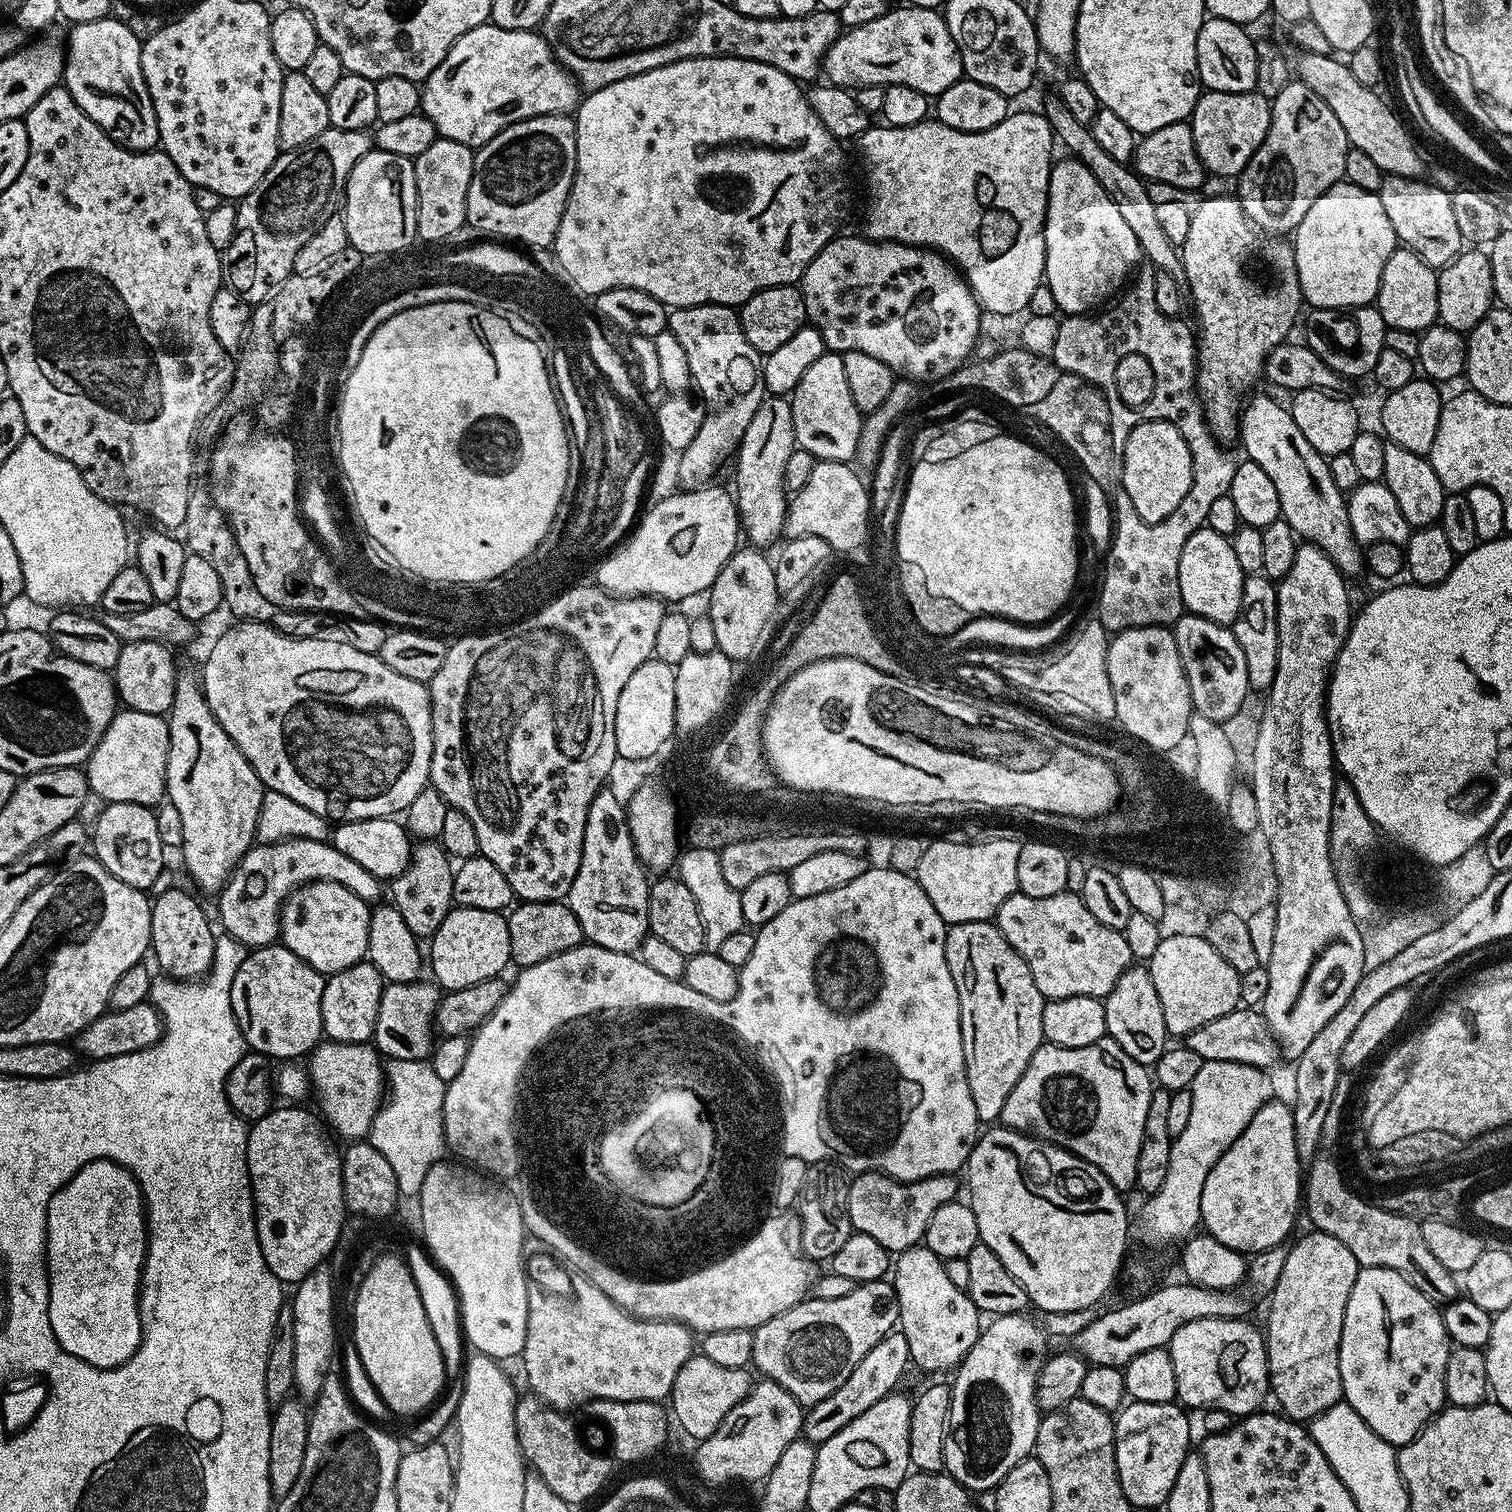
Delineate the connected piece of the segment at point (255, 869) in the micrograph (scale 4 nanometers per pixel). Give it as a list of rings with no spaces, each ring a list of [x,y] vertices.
[[[279,840],[276,844],[257,843],[239,860],[228,877],[227,884],[218,893],[219,927],[249,950],[277,943],[280,934],[280,909],[285,900],[303,884],[312,884],[315,880],[338,882],[358,894],[358,898],[369,902],[381,899],[381,881],[363,866],[358,866],[358,862],[346,858],[346,854],[342,854],[342,850],[335,848],[331,842]]]

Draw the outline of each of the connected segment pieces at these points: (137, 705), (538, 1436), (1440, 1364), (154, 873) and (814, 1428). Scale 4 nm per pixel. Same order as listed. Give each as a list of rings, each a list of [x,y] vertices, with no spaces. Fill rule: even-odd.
[[[153,639],[130,641],[121,647],[114,669],[114,683],[119,703],[127,711],[155,716],[171,713],[178,675],[171,652],[167,643]]]
[[[525,1394],[525,1396],[521,1395],[516,1401],[516,1429],[518,1430],[518,1442],[520,1443],[520,1451],[524,1453],[525,1461],[527,1461],[531,1467],[532,1464],[534,1467],[536,1467],[533,1468],[535,1475],[540,1476],[542,1478],[542,1482],[546,1482],[546,1486],[550,1486],[550,1490],[554,1490],[554,1494],[558,1494],[558,1498],[562,1498],[567,1504],[579,1506],[583,1500],[588,1500],[591,1498],[591,1496],[596,1496],[599,1494],[600,1487],[602,1487],[603,1484],[607,1482],[608,1475],[610,1475],[612,1472],[612,1464],[607,1460],[606,1457],[599,1456],[599,1454],[596,1452],[591,1452],[591,1450],[588,1449],[582,1441],[580,1441],[580,1436],[578,1433],[576,1433],[576,1428],[574,1425],[572,1425],[572,1420],[568,1416],[571,1415],[565,1414],[559,1408],[548,1407],[548,1405],[545,1404],[543,1400],[539,1400],[537,1396],[531,1394]]]
[[[1361,1268],[1354,1278],[1354,1290],[1346,1302],[1346,1318],[1342,1322],[1342,1338],[1338,1350],[1338,1366],[1342,1374],[1343,1399],[1386,1442],[1393,1446],[1408,1444],[1428,1421],[1445,1407],[1444,1379],[1446,1362],[1453,1345],[1444,1325],[1444,1313],[1418,1286],[1414,1286],[1398,1270]]]
[[[105,803],[104,812],[90,832],[91,847],[96,847],[95,859],[99,860],[102,866],[106,866],[106,870],[110,870],[114,878],[126,882],[126,886],[134,886],[141,890],[148,890],[164,868],[166,847],[160,841],[161,821],[152,812],[155,811],[146,804]]]
[[[899,1330],[887,1332],[878,1342],[878,1346],[874,1346],[874,1350],[870,1350],[870,1354],[866,1354],[866,1358],[858,1362],[858,1366],[854,1366],[854,1374],[850,1374],[850,1378],[846,1378],[846,1382],[842,1382],[842,1386],[838,1386],[838,1390],[830,1394],[830,1398],[807,1409],[802,1429],[803,1439],[810,1440],[817,1446],[824,1444],[830,1438],[834,1438],[838,1430],[854,1422],[858,1414],[866,1414],[866,1410],[870,1410],[874,1402],[895,1393],[899,1389],[896,1387],[899,1386],[904,1371],[910,1368],[911,1358],[910,1346],[906,1346],[906,1338],[901,1332]]]

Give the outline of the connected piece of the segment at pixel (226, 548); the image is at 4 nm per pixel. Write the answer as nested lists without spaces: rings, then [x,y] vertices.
[[[193,491],[192,497],[188,499],[182,540],[191,555],[206,558],[206,562],[214,566],[218,582],[222,582],[224,603],[230,606],[236,618],[244,622],[264,622],[275,617],[277,608],[266,602],[258,586],[254,586],[254,574],[250,574],[250,566],[246,566],[246,558],[242,558],[242,550],[238,550],[238,542],[234,538],[232,527],[228,525],[224,511],[213,505],[212,497],[207,491]]]

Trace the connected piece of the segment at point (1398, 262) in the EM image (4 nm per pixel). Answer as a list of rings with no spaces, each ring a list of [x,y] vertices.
[[[1397,247],[1394,254],[1386,261],[1386,270],[1382,270],[1382,282],[1378,286],[1374,306],[1382,314],[1385,325],[1398,330],[1410,330],[1417,334],[1426,328],[1432,327],[1438,320],[1438,282],[1436,277],[1437,269],[1429,266],[1417,252],[1411,252],[1409,248]]]

